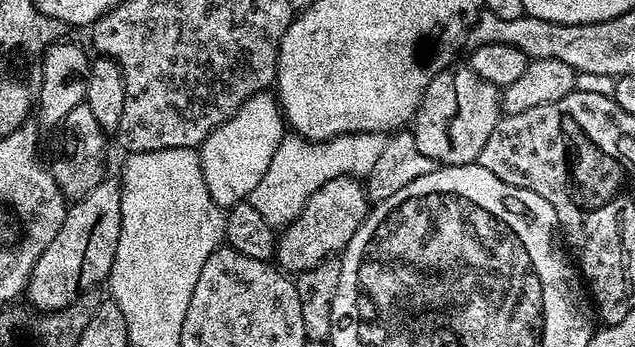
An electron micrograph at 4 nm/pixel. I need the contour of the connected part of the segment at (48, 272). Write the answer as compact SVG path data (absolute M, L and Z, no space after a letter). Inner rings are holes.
M105 178L101 184L94 186L94 190L90 190L90 194L86 194L86 198L75 201L69 207L66 218L62 222L62 230L58 230L58 234L54 234L54 242L50 242L50 246L46 246L46 250L42 250L42 254L38 258L38 262L34 264L34 270L30 278L28 279L28 287L26 289L26 297L33 304L33 309L39 310L41 313L46 312L59 312L61 308L70 306L75 300L80 299L82 295L82 289L80 287L85 284L85 289L96 290L96 287L103 285L107 281L109 274L112 272L114 266L114 254L118 250L118 234L122 234L122 202L120 201L120 186L115 179Z

